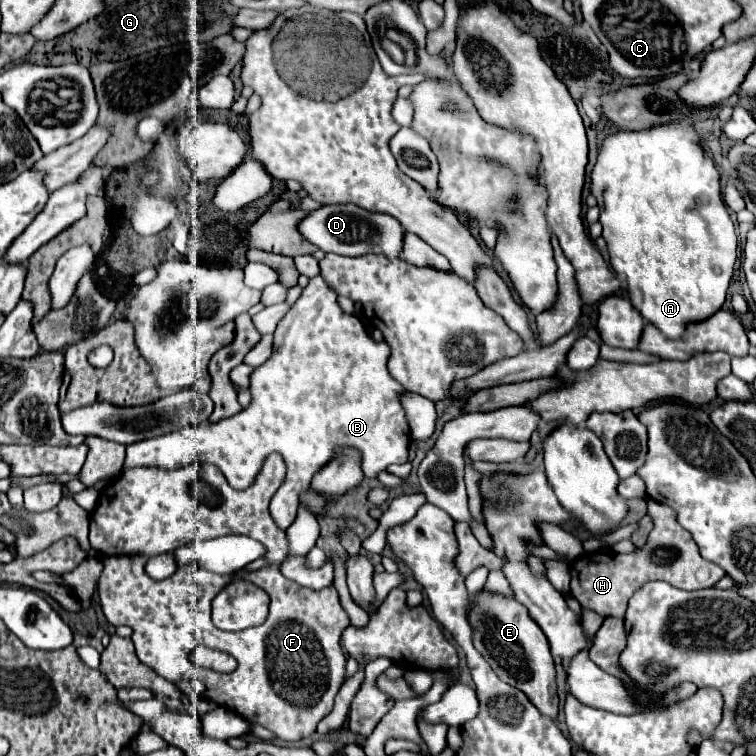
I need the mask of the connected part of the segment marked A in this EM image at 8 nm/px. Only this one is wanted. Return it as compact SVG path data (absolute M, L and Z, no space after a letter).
M672 120L648 130L606 136L592 170L590 194L598 200L610 264L614 272L626 276L630 302L644 320L656 324L666 336L680 338L688 322L704 320L722 308L734 272L738 239L720 198L720 172L704 154L694 124Z

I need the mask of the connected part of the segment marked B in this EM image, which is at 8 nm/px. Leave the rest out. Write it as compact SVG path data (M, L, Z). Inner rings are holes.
M322 276L310 278L296 304L286 312L274 332L272 356L262 366L254 368L254 372L250 374L250 406L216 424L188 426L170 432L168 436L156 436L128 446L122 472L140 466L176 470L186 468L194 462L208 462L222 470L232 488L248 488L260 474L264 460L272 452L276 452L284 458L286 476L284 484L273 496L269 508L272 518L278 522L278 527L286 530L295 520L300 492L304 488L310 488L312 476L318 472L318 468L324 468L328 460L334 460L338 450L356 448L360 452L362 472L368 478L376 478L378 472L386 470L386 466L390 464L408 462L410 428L400 406L400 394L404 392L404 388L390 376L386 368L388 352L388 344L376 342L368 336L360 318L340 310L336 294L328 288Z

